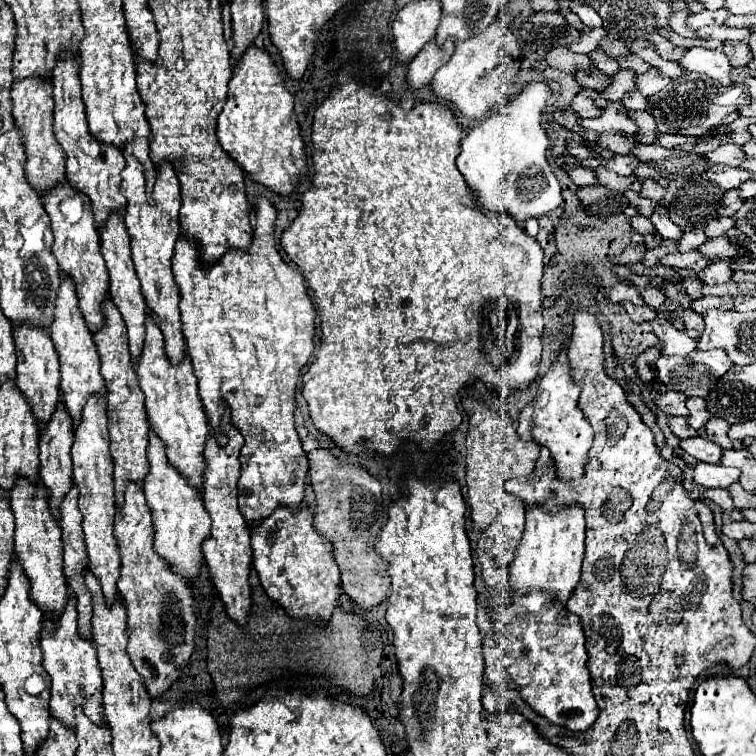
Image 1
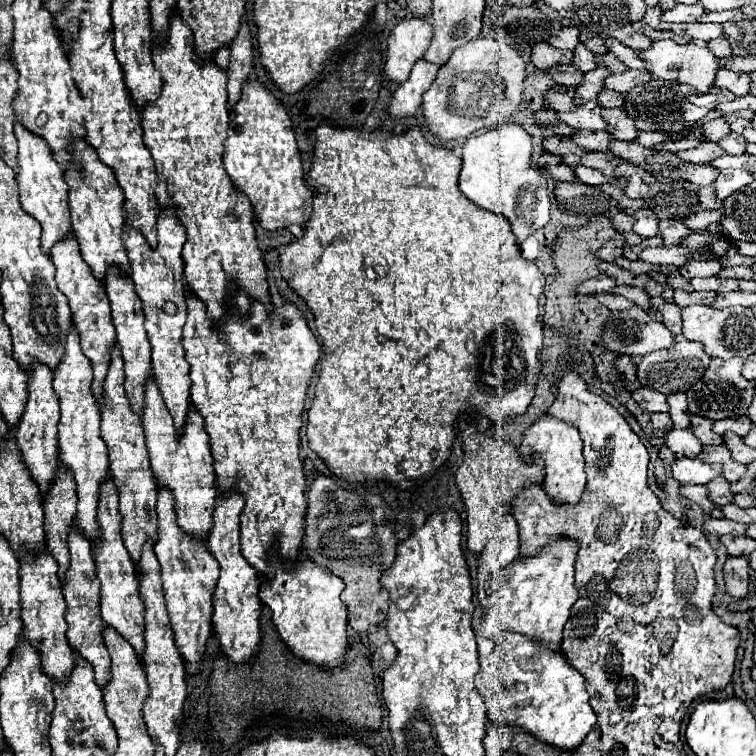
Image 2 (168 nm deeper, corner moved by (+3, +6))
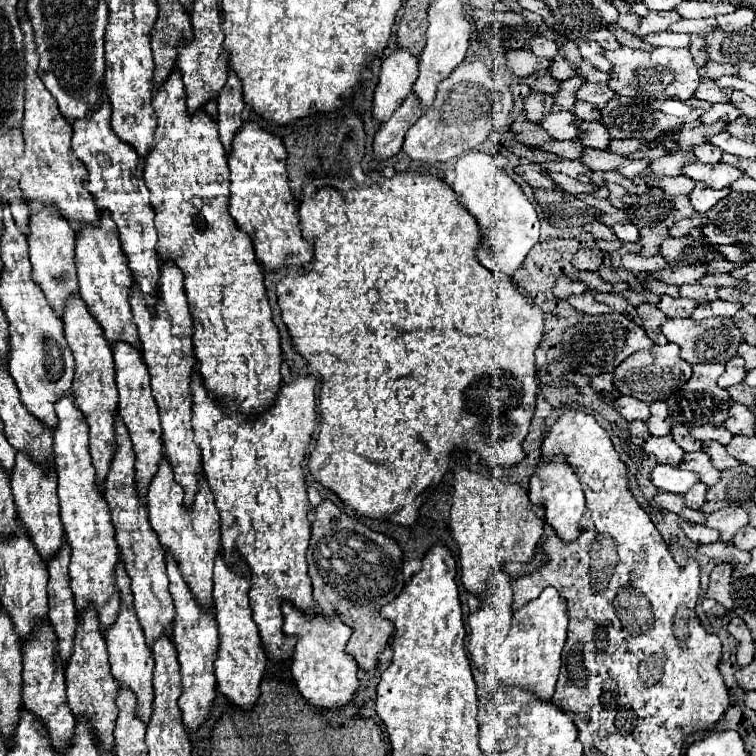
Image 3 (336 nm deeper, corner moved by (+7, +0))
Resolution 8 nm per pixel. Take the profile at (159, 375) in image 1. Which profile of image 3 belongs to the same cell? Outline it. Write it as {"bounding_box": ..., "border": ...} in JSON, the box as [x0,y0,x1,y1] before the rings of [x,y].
{"bounding_box":[146,455,220,607],"border":[[[162,455],[158,463],[158,471],[152,477],[152,483],[148,485],[146,501],[148,501],[148,511],[150,511],[150,525],[158,533],[160,545],[166,551],[172,551],[174,559],[180,563],[180,569],[184,571],[184,579],[188,579],[188,585],[192,587],[192,593],[196,595],[198,603],[210,607],[214,557],[220,551],[220,519],[214,509],[214,497],[212,497],[208,481],[204,479],[202,473],[198,475],[198,491],[196,491],[194,503],[186,505],[184,489],[174,481],[168,457]]]}

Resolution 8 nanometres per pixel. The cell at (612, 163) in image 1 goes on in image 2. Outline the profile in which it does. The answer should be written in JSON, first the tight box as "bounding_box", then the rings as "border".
{"bounding_box":[576,151,620,177],"border":[[[610,151],[606,153],[586,153],[584,157],[580,157],[576,161],[576,165],[584,165],[590,169],[598,169],[602,175],[612,177],[614,175],[614,167],[620,163],[620,159],[616,159]]]}

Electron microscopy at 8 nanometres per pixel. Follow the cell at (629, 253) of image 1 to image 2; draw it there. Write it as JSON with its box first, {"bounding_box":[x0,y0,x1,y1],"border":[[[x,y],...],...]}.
{"bounding_box":[596,239,624,263],"border":[[[610,239],[610,241],[606,241],[606,243],[596,251],[596,257],[598,257],[600,261],[612,263],[616,257],[622,255],[622,247],[624,247],[624,241],[622,241],[622,239]]]}

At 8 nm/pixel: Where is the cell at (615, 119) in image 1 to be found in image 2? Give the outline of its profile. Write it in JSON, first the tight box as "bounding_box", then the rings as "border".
{"bounding_box":[560,101,606,131],"border":[[[596,101],[582,103],[578,109],[570,113],[560,113],[560,121],[574,127],[574,129],[584,129],[584,131],[604,131],[606,123],[600,117],[600,105]]]}

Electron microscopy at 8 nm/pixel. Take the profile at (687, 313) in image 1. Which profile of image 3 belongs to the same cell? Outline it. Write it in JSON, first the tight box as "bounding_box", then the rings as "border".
{"bounding_box":[638,303,668,343],"border":[[[644,303],[644,305],[638,307],[638,315],[640,315],[642,321],[644,321],[642,327],[650,333],[650,337],[652,337],[656,343],[668,343],[666,335],[660,331],[660,325],[662,325],[668,317],[666,317],[658,307]]]}

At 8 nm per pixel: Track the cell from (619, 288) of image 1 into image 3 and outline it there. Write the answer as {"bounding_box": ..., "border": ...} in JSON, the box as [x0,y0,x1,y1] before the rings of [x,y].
{"bounding_box":[552,279,582,299],"border":[[[558,279],[552,293],[558,299],[568,299],[572,293],[582,293],[582,281],[570,281],[570,279]]]}

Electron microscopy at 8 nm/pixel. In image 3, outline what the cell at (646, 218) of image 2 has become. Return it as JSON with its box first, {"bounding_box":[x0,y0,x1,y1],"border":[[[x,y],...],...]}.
{"bounding_box":[612,219,640,243],"border":[[[624,219],[624,221],[616,223],[612,229],[614,229],[614,233],[618,235],[620,241],[632,241],[632,243],[638,243],[640,241],[638,227],[630,219]]]}

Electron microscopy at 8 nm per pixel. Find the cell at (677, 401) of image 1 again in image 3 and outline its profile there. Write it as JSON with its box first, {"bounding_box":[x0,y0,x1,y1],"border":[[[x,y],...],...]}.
{"bounding_box":[614,395,650,421],"border":[[[622,395],[620,399],[616,399],[614,409],[628,421],[634,421],[634,419],[648,421],[650,419],[650,405],[640,399],[634,399],[630,395]]]}

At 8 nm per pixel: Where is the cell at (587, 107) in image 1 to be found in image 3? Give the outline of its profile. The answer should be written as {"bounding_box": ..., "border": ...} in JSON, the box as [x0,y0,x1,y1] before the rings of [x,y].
{"bounding_box":[524,93,554,121],"border":[[[532,93],[524,101],[524,117],[528,121],[540,121],[542,117],[546,117],[552,111],[552,105],[554,105],[554,97]]]}

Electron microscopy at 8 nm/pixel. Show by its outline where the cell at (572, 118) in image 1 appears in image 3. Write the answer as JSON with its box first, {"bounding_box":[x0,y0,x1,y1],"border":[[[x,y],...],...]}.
{"bounding_box":[512,121,552,147],"border":[[[516,121],[512,125],[512,131],[516,135],[516,139],[524,145],[530,145],[530,147],[542,147],[546,141],[550,141],[552,137],[542,129],[540,123],[534,123],[534,121]]]}

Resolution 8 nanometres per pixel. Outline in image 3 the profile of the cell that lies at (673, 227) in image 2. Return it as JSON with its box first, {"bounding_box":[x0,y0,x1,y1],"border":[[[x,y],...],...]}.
{"bounding_box":[640,223,670,255],"border":[[[658,223],[654,227],[644,227],[640,229],[640,245],[642,245],[642,251],[640,255],[658,255],[658,249],[660,249],[660,239],[664,237],[670,237],[668,235],[668,227],[664,223]]]}

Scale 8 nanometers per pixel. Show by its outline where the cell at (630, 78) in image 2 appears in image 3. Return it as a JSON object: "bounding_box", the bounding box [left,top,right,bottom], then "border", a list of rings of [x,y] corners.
{"bounding_box":[578,83,618,107],"border":[[[584,83],[584,87],[578,91],[578,99],[588,101],[596,107],[604,107],[610,99],[614,99],[618,93],[612,91],[606,83]]]}

